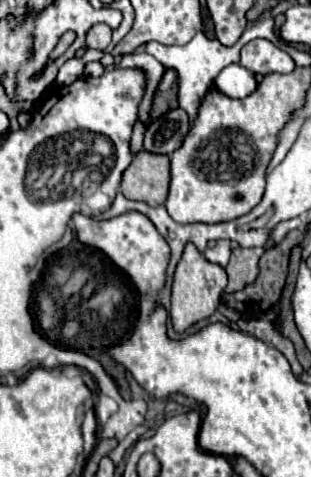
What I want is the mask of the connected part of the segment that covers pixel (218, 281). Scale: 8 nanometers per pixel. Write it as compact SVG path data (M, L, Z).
M192 243L184 247L184 255L174 271L174 283L172 283L172 305L170 305L170 317L176 331L184 331L186 327L194 325L196 321L202 321L210 317L216 307L220 305L220 295L226 287L226 271L218 263L210 263Z

